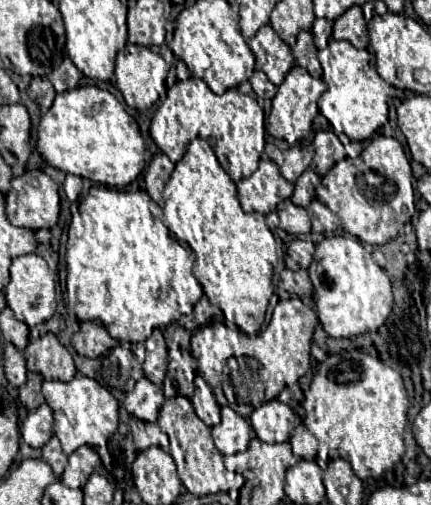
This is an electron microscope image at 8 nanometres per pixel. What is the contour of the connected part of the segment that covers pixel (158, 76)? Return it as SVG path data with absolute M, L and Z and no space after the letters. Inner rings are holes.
M128 43L116 55L116 87L120 89L128 107L146 111L158 99L164 99L166 97L166 75L168 75L166 61L158 53L152 53L148 47Z

